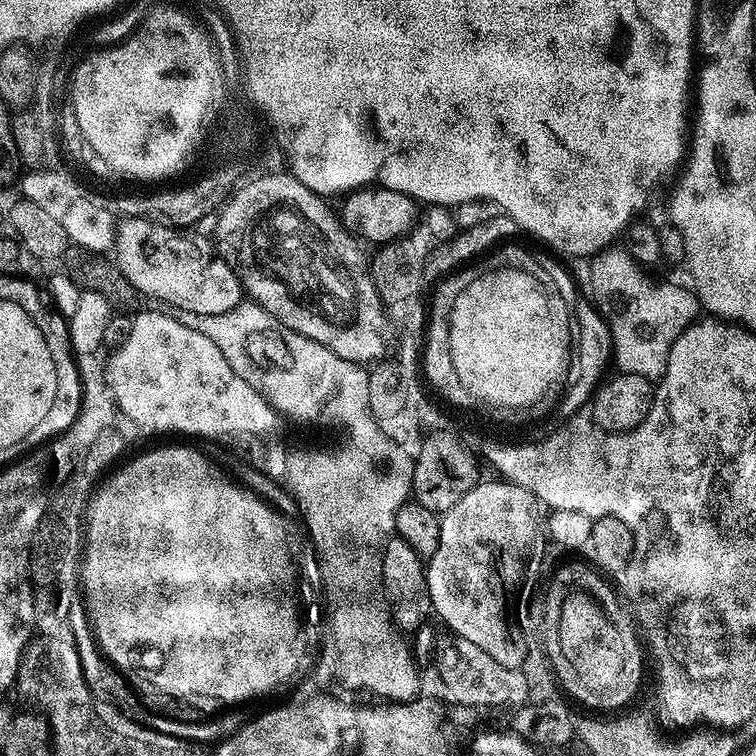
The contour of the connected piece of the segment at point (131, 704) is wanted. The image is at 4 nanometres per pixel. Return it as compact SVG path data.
M77 627L75 629L75 645L79 652L79 660L82 662L83 676L86 678L87 688L92 696L100 702L106 702L107 705L114 706L124 717L130 718L134 722L146 725L149 728L156 729L160 733L170 734L172 737L180 737L183 740L190 740L195 743L204 744L213 736L218 740L222 736L220 729L211 730L210 727L204 724L196 724L194 722L178 722L164 716L158 716L148 712L142 708L139 700L128 686L127 677L120 672L118 668L107 657L104 657L89 629Z

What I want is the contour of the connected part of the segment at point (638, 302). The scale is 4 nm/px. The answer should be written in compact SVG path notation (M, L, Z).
M613 246L605 251L596 253L591 257L592 264L592 296L595 307L599 309L609 326L612 335L612 360L617 369L626 374L638 374L653 382L659 381L660 375L666 370L666 362L670 354L670 346L692 325L693 320L701 315L702 305L695 293L676 284L666 284L662 288L655 288L652 280L647 276L645 269L636 263L631 251Z

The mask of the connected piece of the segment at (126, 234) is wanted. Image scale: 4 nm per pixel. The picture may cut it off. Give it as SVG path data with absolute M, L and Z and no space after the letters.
M156 219L152 222L134 221L124 227L119 239L119 245L114 251L114 260L122 270L125 278L136 287L141 297L157 296L176 308L181 308L184 314L226 314L226 310L237 308L242 302L242 283L236 269L219 255L213 241L208 240L200 230L181 230L167 223L162 228L156 228Z

